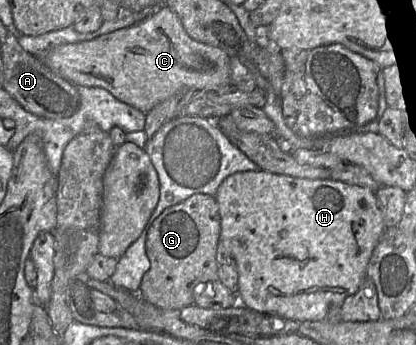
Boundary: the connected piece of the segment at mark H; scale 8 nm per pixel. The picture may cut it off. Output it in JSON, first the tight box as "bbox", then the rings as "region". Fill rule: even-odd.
{"bbox":[214,170,386,322],"region":[[[262,170],[237,172],[224,179],[214,197],[219,207],[220,240],[231,252],[238,269],[238,286],[236,289],[238,301],[250,310],[297,322],[313,322],[325,319],[329,309],[335,306],[341,307],[347,297],[358,291],[366,277],[367,265],[371,255],[386,229],[382,214],[377,206],[375,192],[364,187],[331,179],[295,178]]]}

